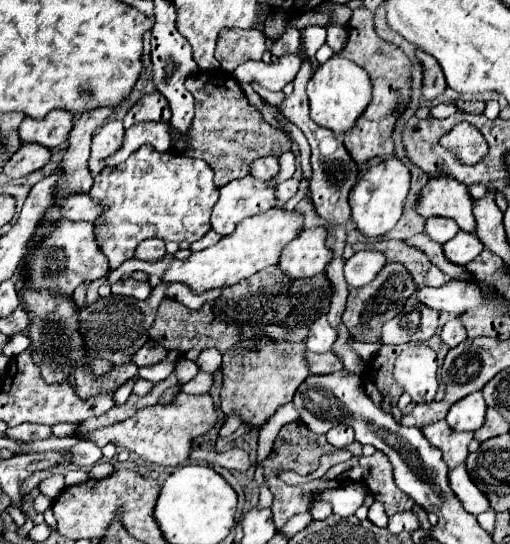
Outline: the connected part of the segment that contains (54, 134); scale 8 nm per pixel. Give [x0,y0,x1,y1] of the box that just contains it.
[18,110,72,148]

